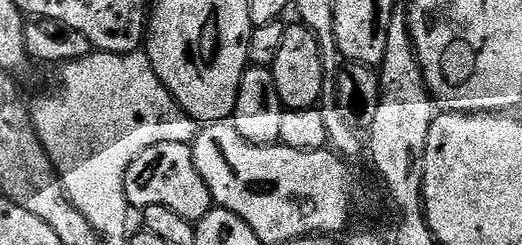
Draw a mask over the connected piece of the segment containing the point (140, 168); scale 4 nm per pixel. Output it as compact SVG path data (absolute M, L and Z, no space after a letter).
M163 141L138 155L134 163L130 163L130 171L126 171L124 180L124 194L129 206L133 210L142 211L146 207L167 207L170 211L175 211L177 215L182 215L182 219L193 223L200 221L214 207L214 202L202 175L198 175L198 167L194 167L194 155L191 145L183 145L177 141Z

